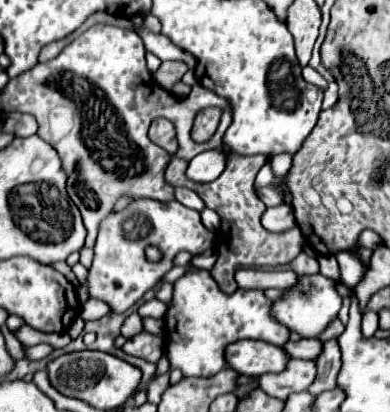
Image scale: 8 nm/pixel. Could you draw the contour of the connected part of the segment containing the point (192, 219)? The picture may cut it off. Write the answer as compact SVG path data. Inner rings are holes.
M134 199L126 209L112 211L100 223L94 245L94 261L88 271L90 297L108 303L114 313L122 313L172 269L172 259L180 251L198 255L210 249L212 241L214 233L202 225L198 211L192 211L178 201L160 203L154 199ZM150 245L160 249L160 261L150 261L146 257L146 247Z

